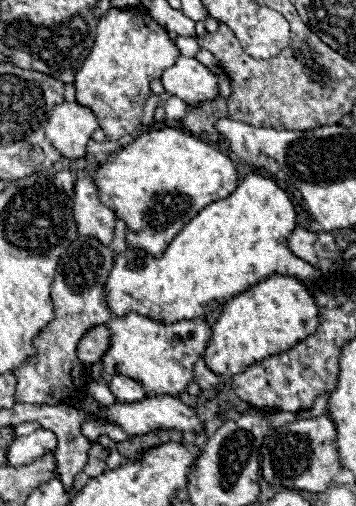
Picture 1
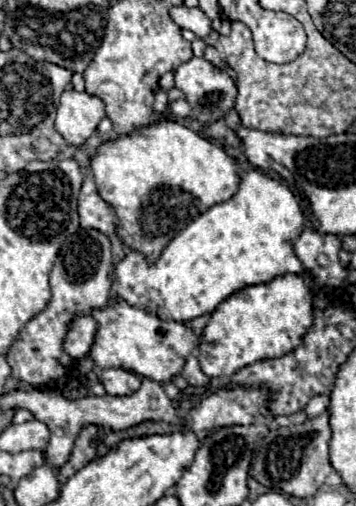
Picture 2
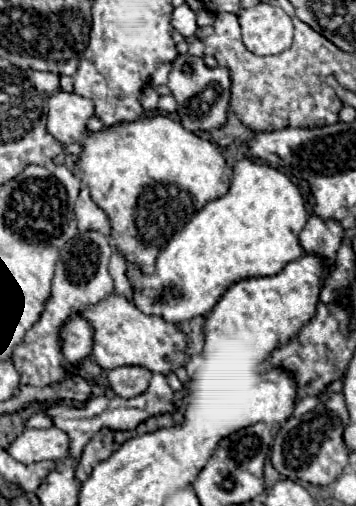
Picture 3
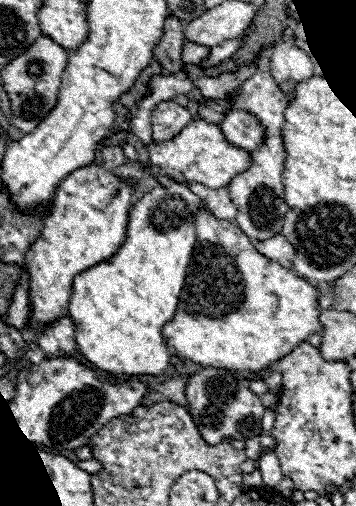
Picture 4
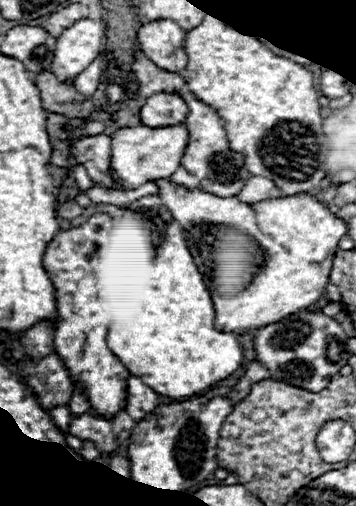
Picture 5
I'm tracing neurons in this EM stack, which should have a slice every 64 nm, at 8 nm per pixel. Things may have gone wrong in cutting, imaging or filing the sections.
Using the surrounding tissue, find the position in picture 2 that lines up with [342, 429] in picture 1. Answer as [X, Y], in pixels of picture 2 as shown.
[331, 439]

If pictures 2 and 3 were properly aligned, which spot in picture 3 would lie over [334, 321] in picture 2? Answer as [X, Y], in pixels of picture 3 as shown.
[338, 311]

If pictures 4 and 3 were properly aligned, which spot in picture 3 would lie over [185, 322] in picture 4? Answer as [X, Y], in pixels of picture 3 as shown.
[201, 187]

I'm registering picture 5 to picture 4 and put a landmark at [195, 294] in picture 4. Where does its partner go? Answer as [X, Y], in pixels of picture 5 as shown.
[216, 276]

